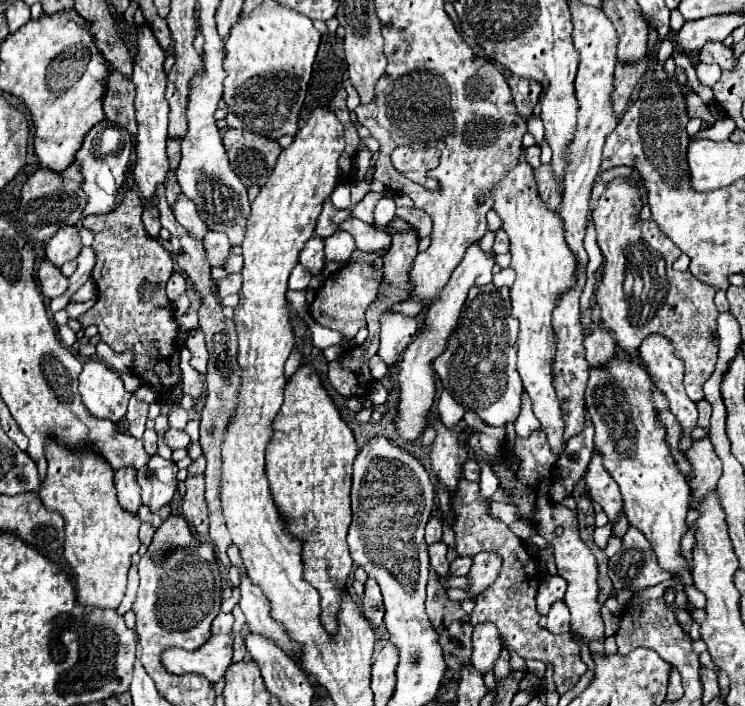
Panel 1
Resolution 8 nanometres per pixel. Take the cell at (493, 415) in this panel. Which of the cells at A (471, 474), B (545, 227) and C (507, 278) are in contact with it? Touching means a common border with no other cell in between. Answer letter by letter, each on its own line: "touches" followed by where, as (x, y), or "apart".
A: apart
B: touches (516, 339)
C: touches (499, 287)

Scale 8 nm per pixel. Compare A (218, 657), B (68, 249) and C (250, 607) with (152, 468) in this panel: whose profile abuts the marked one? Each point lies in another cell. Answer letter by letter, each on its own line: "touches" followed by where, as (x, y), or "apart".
A: apart
B: apart
C: apart

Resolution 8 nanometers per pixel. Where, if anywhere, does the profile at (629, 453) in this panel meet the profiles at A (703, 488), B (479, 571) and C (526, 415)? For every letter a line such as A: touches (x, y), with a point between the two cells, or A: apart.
A: touches (689, 487)
B: apart
C: apart

